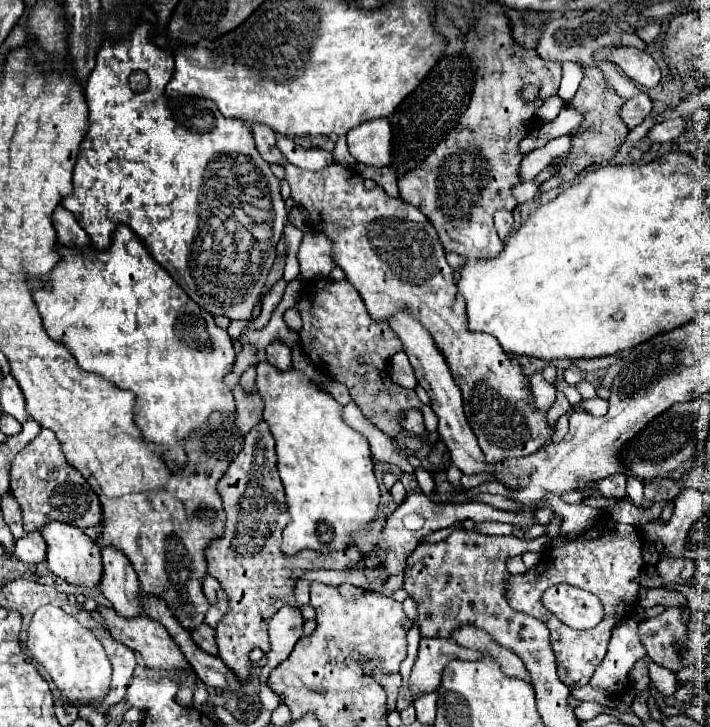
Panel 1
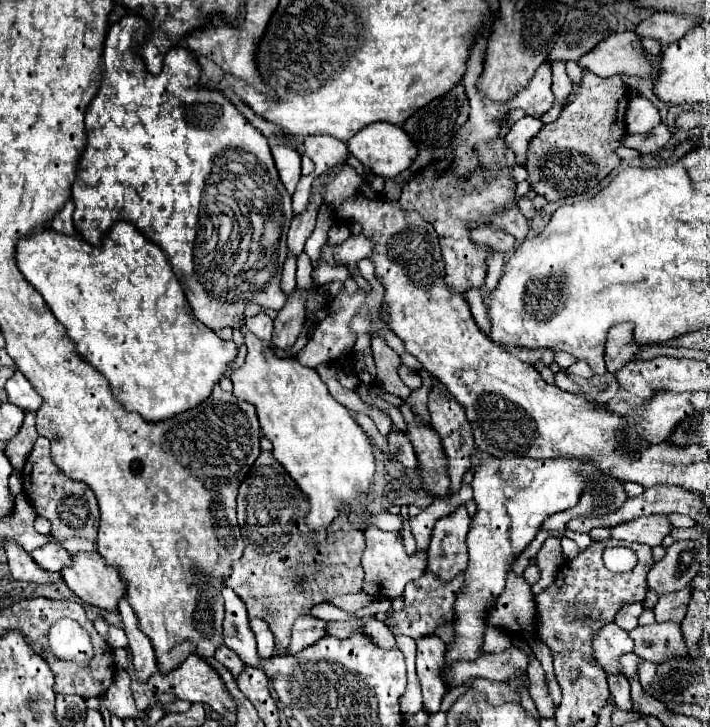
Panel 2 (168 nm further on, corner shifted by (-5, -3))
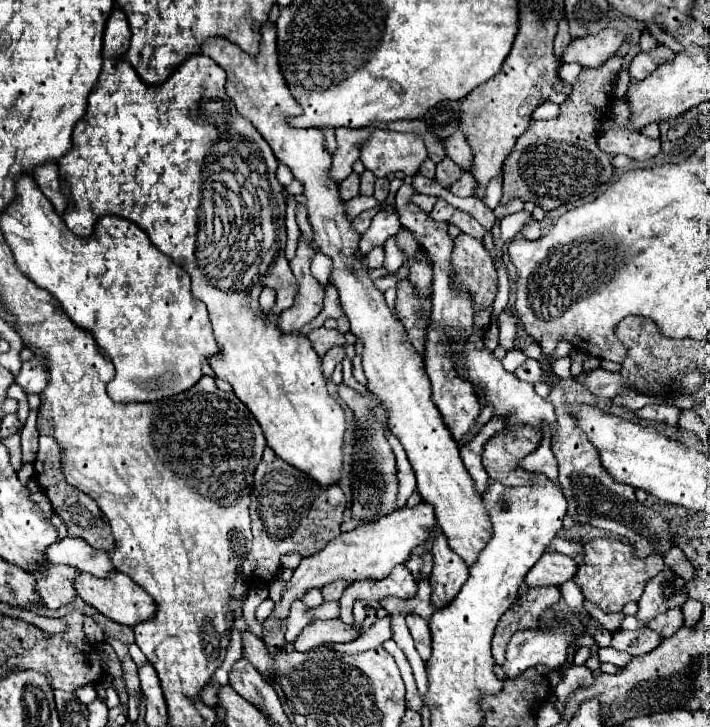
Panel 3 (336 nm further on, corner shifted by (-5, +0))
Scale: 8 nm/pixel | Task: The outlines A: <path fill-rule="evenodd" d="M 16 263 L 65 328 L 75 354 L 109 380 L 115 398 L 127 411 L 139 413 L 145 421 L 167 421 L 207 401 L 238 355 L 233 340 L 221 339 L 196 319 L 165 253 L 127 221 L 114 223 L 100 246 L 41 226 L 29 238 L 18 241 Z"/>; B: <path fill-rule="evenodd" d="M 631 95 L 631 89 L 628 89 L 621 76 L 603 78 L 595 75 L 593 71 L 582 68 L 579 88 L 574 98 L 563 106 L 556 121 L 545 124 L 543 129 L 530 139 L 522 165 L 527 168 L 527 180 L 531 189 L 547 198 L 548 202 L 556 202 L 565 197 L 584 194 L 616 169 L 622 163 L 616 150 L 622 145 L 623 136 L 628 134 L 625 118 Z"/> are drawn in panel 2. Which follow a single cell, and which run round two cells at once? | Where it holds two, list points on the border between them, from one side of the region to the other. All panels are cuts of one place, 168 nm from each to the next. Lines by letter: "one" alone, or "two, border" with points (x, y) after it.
A: one
B: one

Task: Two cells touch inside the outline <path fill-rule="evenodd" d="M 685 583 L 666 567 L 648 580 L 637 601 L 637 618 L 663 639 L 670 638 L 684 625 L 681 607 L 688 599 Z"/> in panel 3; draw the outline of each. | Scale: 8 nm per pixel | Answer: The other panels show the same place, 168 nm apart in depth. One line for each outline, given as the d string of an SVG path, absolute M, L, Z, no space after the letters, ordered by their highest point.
M667 567L655 578L648 580L643 594L637 601L637 618L647 625L659 614L682 607L688 599L685 580L677 577Z
M681 607L671 608L668 612L659 614L654 620L651 620L647 627L665 638L673 636L679 628L684 625L684 617Z

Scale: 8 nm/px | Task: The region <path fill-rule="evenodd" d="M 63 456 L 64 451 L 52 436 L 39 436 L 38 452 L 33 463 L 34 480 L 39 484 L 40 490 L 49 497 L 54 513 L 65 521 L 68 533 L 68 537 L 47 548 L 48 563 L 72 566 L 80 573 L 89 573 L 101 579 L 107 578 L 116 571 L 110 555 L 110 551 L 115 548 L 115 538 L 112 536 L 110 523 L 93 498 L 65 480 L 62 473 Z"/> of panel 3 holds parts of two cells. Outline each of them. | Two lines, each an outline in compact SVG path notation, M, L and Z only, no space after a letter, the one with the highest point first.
M40 435L38 452L33 463L35 468L34 480L39 484L40 490L49 497L54 513L65 521L68 537L82 539L92 548L110 553L115 548L115 538L112 536L110 523L93 498L65 480L62 473L63 456L64 451L52 436Z
M66 537L51 544L46 550L48 563L72 566L80 573L89 573L101 579L115 572L110 553L92 548L79 538Z

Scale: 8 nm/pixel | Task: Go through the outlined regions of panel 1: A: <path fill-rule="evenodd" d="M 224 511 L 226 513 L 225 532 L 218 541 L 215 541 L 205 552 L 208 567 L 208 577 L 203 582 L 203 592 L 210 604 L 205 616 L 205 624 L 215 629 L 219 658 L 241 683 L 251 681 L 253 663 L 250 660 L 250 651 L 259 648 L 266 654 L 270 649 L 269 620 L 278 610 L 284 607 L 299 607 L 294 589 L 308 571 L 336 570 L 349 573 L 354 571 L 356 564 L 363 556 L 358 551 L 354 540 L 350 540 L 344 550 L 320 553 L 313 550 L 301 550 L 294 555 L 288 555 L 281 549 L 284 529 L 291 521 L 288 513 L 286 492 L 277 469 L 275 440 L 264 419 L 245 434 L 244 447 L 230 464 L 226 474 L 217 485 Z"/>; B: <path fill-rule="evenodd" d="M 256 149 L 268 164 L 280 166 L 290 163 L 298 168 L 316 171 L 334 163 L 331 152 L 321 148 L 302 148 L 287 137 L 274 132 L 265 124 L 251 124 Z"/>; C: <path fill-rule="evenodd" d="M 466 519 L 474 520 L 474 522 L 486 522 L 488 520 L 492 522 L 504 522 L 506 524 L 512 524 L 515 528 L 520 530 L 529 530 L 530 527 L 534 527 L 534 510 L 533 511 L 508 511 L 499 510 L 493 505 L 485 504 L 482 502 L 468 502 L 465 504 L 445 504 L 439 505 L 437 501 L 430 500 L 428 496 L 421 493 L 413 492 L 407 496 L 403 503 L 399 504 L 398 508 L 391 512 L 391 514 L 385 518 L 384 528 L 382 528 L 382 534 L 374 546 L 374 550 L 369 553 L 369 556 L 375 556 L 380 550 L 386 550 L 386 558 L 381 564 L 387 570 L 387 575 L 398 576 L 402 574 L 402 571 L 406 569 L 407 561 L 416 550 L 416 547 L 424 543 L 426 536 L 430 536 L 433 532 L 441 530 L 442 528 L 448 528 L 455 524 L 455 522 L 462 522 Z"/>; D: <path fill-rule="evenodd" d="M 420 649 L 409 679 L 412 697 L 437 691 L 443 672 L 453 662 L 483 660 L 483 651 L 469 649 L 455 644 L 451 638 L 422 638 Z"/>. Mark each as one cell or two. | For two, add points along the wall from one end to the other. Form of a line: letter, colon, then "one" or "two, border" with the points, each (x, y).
A: two, border (208, 575), (219, 583), (228, 601), (228, 611), (215, 629)
B: two, border (277, 134), (275, 136), (276, 145), (288, 162)
C: one
D: one

